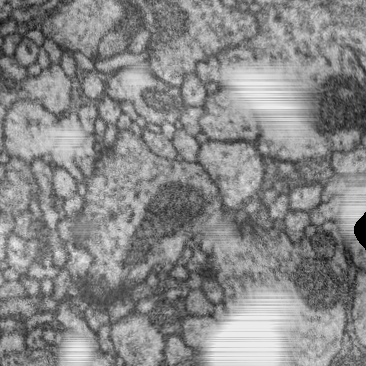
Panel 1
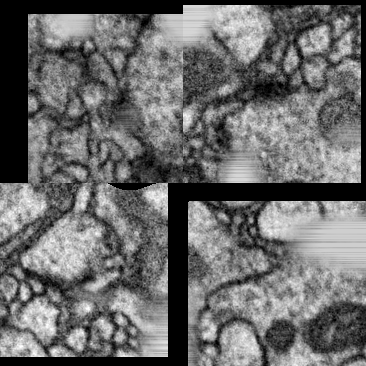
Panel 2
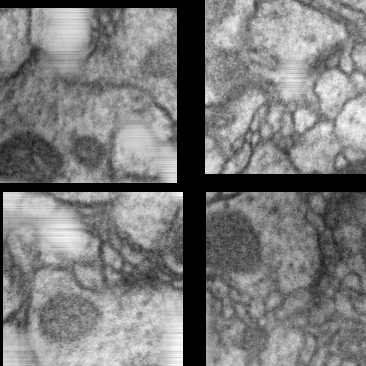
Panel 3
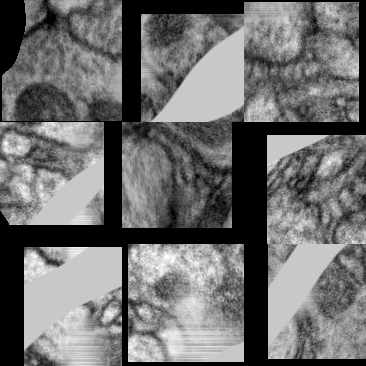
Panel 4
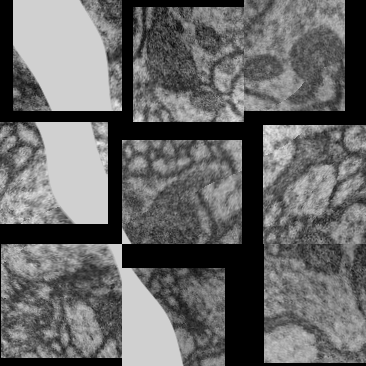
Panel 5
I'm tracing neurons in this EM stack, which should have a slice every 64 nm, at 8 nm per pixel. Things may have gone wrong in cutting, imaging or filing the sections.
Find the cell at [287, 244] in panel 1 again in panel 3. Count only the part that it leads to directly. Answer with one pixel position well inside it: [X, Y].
[93, 334]

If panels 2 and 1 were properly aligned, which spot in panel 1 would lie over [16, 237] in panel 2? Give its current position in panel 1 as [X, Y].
[40, 3]

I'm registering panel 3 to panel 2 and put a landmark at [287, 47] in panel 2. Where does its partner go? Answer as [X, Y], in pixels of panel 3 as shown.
[111, 243]

